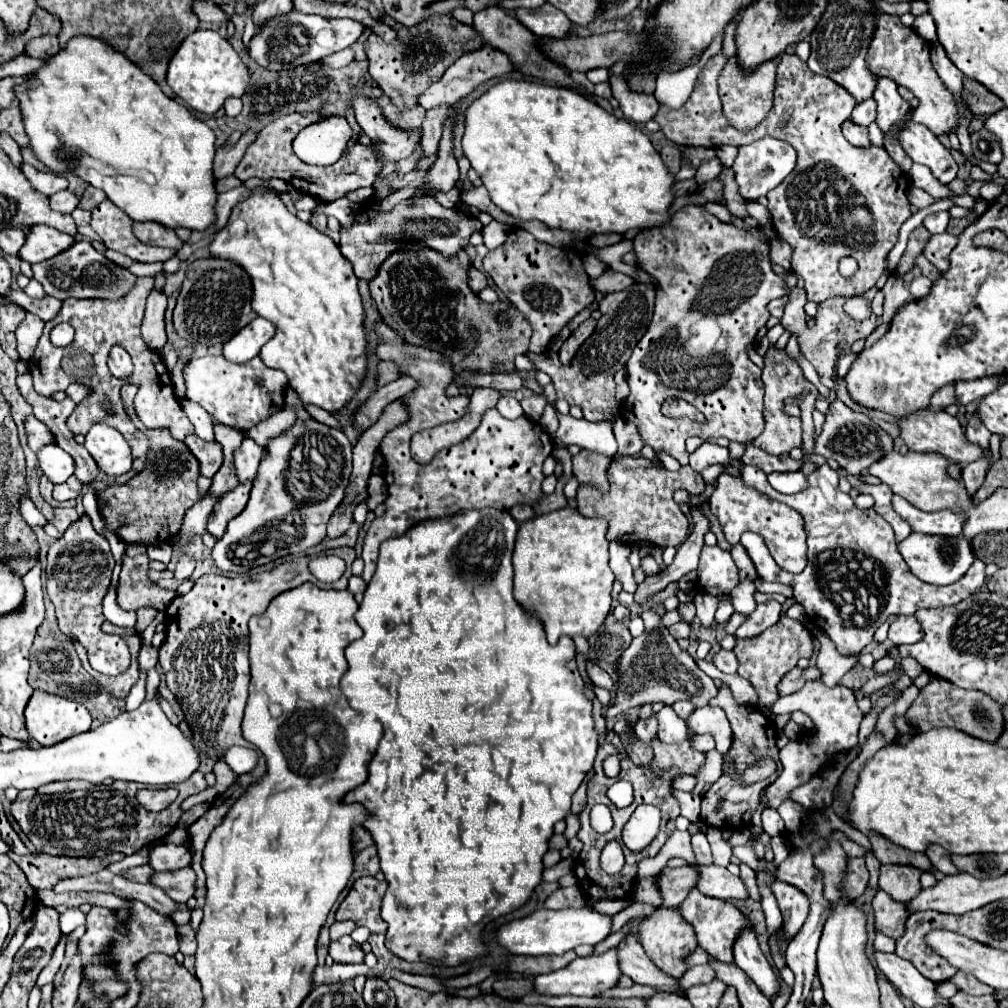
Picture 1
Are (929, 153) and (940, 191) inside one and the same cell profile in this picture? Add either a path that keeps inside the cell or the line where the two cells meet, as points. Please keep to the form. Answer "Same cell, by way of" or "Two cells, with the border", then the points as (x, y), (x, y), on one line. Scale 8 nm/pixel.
Two cells, with the border (913, 163), (927, 166), (932, 171), (932, 174), (942, 184), (948, 185)

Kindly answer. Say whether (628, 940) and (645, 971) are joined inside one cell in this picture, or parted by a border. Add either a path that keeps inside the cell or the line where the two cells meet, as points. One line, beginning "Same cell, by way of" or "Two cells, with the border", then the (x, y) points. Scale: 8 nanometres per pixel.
Same cell, by way of (646, 970)

